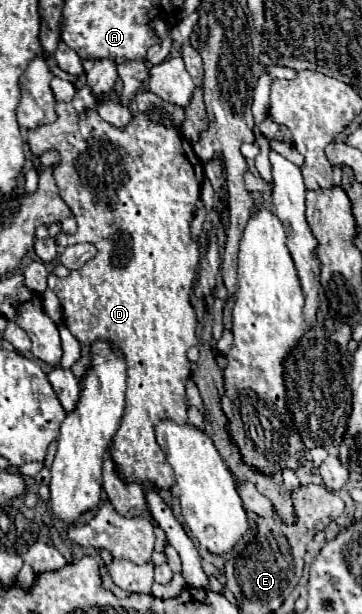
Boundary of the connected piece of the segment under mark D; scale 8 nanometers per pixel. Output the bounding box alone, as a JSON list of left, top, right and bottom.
[27,86,205,490]

